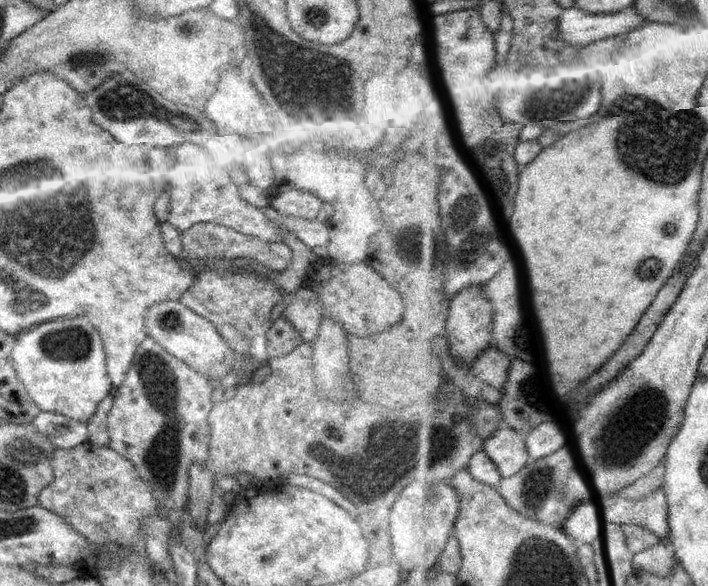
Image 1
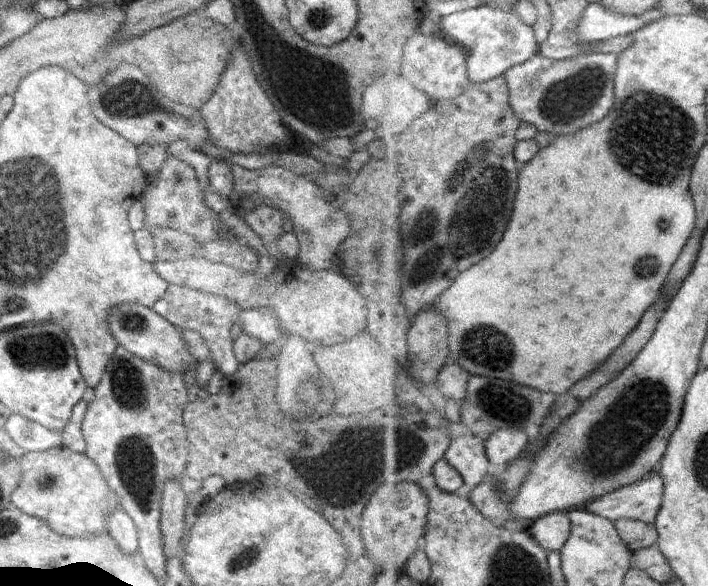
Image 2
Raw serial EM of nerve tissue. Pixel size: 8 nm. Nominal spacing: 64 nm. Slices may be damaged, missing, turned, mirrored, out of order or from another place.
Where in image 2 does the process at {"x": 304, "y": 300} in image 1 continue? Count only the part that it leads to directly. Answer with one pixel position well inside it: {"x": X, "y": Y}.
{"x": 260, "y": 324}

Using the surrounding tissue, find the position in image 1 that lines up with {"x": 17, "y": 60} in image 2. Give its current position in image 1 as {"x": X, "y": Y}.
{"x": 7, "y": 60}

